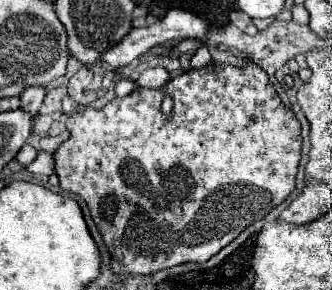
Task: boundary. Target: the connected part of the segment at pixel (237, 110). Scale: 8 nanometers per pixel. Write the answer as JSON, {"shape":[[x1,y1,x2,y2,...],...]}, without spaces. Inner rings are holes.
{"shape":[[248,62,246,66,238,68,232,64,208,64,202,68,194,68,188,72,182,72,180,76,172,78,164,88,150,90,150,88,136,88,132,94,124,98,116,98,110,104,106,104,100,110,84,108,68,118,68,132,70,138,62,142,54,152,54,172,60,178,60,188,74,192,82,196,90,208,90,214,102,232,102,238,112,254,112,270,114,272,126,272,126,274,154,274,164,268,172,268,184,262,206,262,214,254,218,254,224,246,228,246,240,232,244,232,250,224,262,220,270,210,274,210,280,202,286,200,286,196,294,190,294,178,300,162,300,150,302,150,302,136,300,136,300,122,294,116,294,112,282,104,280,96,276,94,268,74,256,64],[166,94,174,102,174,116,172,120,166,120,166,116,160,110,162,100]]}

